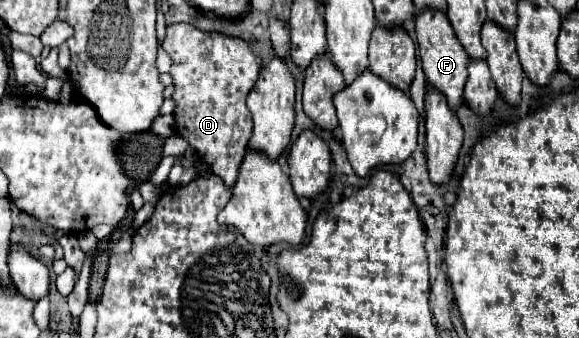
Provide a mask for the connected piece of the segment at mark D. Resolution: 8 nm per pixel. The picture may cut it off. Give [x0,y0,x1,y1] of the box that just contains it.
[163,23,259,189]

